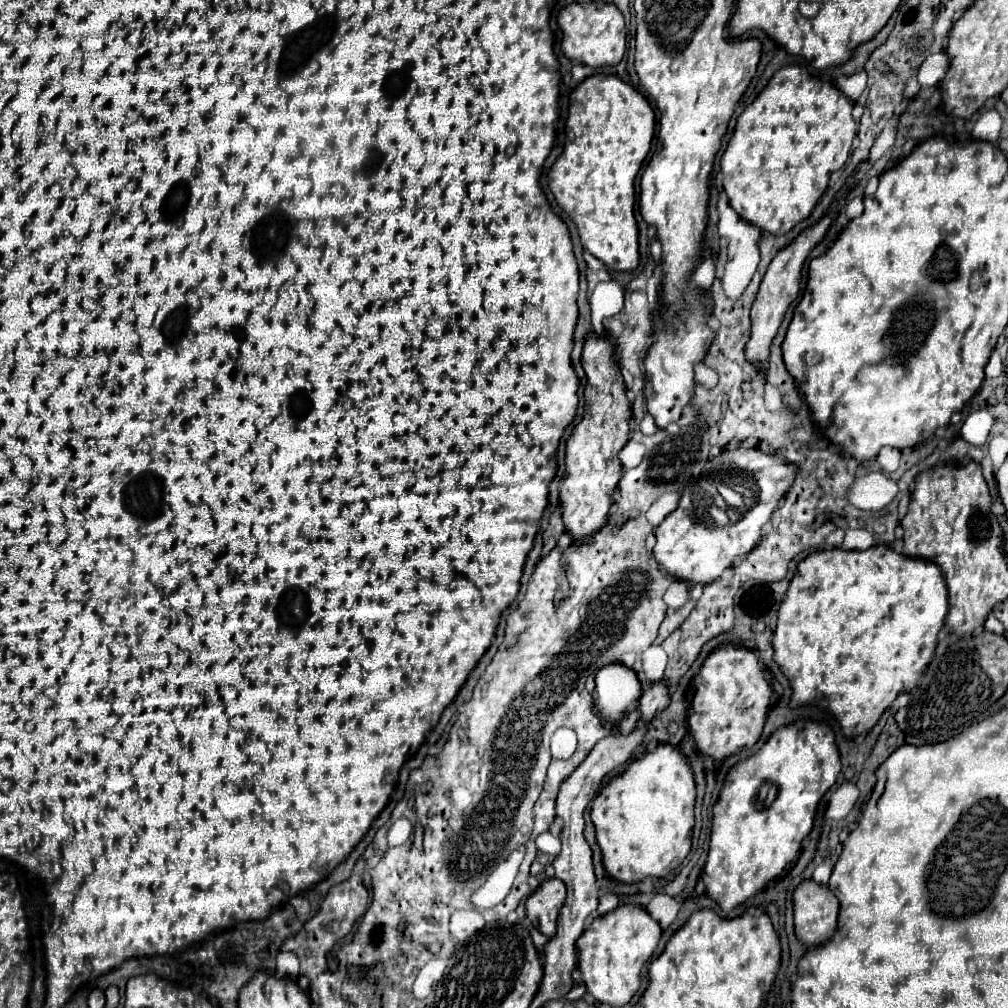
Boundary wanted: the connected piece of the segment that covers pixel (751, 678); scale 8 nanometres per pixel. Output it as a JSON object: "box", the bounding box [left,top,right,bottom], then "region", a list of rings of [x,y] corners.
{"box":[689,644,773,760],"region":[[[725,644],[723,648],[713,650],[705,658],[699,674],[695,676],[695,696],[689,710],[689,732],[697,748],[715,760],[723,760],[731,754],[737,754],[741,748],[751,748],[761,736],[767,710],[771,704],[771,694],[773,694],[773,688],[765,678],[765,670],[761,668],[761,662],[755,650],[749,650],[739,644],[737,646]]]}

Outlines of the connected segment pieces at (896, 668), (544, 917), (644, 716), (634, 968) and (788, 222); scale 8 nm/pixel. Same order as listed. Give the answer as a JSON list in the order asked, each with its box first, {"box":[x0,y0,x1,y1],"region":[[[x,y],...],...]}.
[{"box":[775,544,949,738],"region":[[[877,544],[871,546],[867,550],[843,550],[843,548],[831,548],[831,550],[817,550],[811,552],[805,560],[799,562],[797,566],[797,574],[793,576],[789,590],[783,598],[783,604],[779,608],[779,618],[777,618],[777,628],[775,628],[775,662],[781,666],[781,670],[785,672],[785,676],[791,682],[793,688],[793,696],[791,696],[791,706],[799,706],[799,704],[809,704],[815,702],[827,710],[831,710],[835,714],[835,718],[839,720],[843,734],[847,738],[855,738],[861,732],[871,730],[877,720],[881,718],[881,714],[891,706],[891,702],[903,694],[909,692],[917,680],[921,678],[923,670],[927,668],[927,664],[931,662],[935,648],[937,648],[937,634],[939,630],[945,626],[945,616],[949,610],[949,602],[947,602],[947,588],[945,588],[945,580],[941,570],[937,568],[937,564],[927,562],[927,560],[915,560],[913,556],[905,556],[905,554],[897,554],[891,546],[887,544]]]},{"box":[525,878,567,938],"region":[[[549,878],[525,902],[529,920],[547,938],[555,936],[557,932],[557,916],[559,916],[559,908],[563,906],[565,896],[567,896],[565,884],[559,878]]]},{"box":[639,684,669,724],"region":[[[653,684],[643,690],[643,696],[639,700],[639,718],[643,724],[649,724],[659,712],[663,712],[669,706],[669,690],[667,686]]]},{"box":[577,904,661,1006],"region":[[[621,904],[615,910],[607,912],[605,916],[595,918],[587,928],[587,932],[583,932],[583,936],[577,940],[579,970],[583,972],[583,982],[587,986],[587,992],[599,1002],[607,1002],[611,1006],[625,1006],[637,992],[641,984],[641,968],[651,960],[659,944],[659,938],[661,938],[661,928],[657,920],[651,920],[651,914],[637,904]]]},{"box":[721,64,855,236],"region":[[[797,64],[777,70],[763,92],[737,118],[731,140],[721,156],[723,190],[735,212],[743,220],[775,236],[787,234],[797,222],[805,220],[825,192],[831,174],[849,158],[855,138],[855,120],[851,112],[853,102],[835,84],[809,76],[807,70]]]}]

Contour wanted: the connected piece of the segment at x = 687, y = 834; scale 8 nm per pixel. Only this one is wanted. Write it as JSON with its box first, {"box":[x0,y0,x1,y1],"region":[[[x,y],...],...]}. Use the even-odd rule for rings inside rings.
{"box":[591,744,697,884],"region":[[[657,744],[655,750],[613,778],[591,808],[597,844],[609,876],[631,884],[647,876],[665,878],[679,868],[691,850],[695,798],[697,786],[691,762],[671,744]]]}

